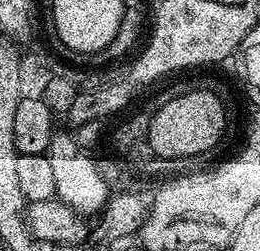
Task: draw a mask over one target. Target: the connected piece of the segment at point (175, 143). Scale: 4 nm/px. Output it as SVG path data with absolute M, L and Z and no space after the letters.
M201 90L190 92L184 99L172 94L151 116L149 141L152 156L172 161L187 161L190 155L203 155L219 143L223 130L227 127L227 111L223 108L224 100L213 93Z

